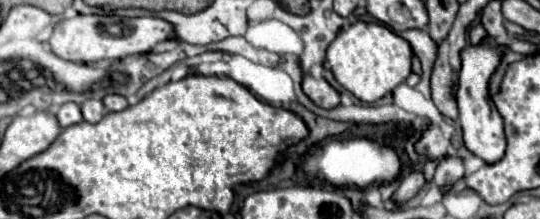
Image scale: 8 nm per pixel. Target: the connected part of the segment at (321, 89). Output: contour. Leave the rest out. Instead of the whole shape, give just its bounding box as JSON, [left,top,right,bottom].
[303,76,341,110]

